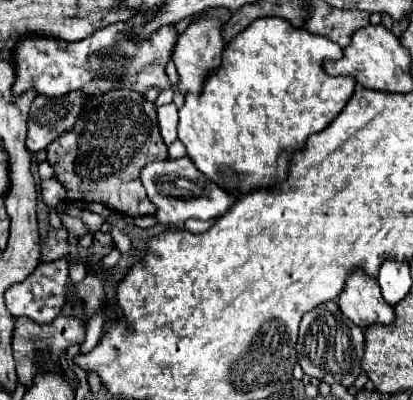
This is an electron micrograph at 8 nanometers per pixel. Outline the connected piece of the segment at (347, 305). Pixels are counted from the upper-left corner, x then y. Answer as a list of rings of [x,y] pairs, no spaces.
[[[355,269],[353,275],[347,277],[345,289],[341,291],[341,295],[337,297],[341,311],[359,327],[369,327],[371,323],[393,323],[395,321],[395,313],[391,305],[385,305],[385,299],[381,297],[381,289],[377,285],[377,279],[373,277],[365,277],[365,273],[361,273],[361,269]]]

